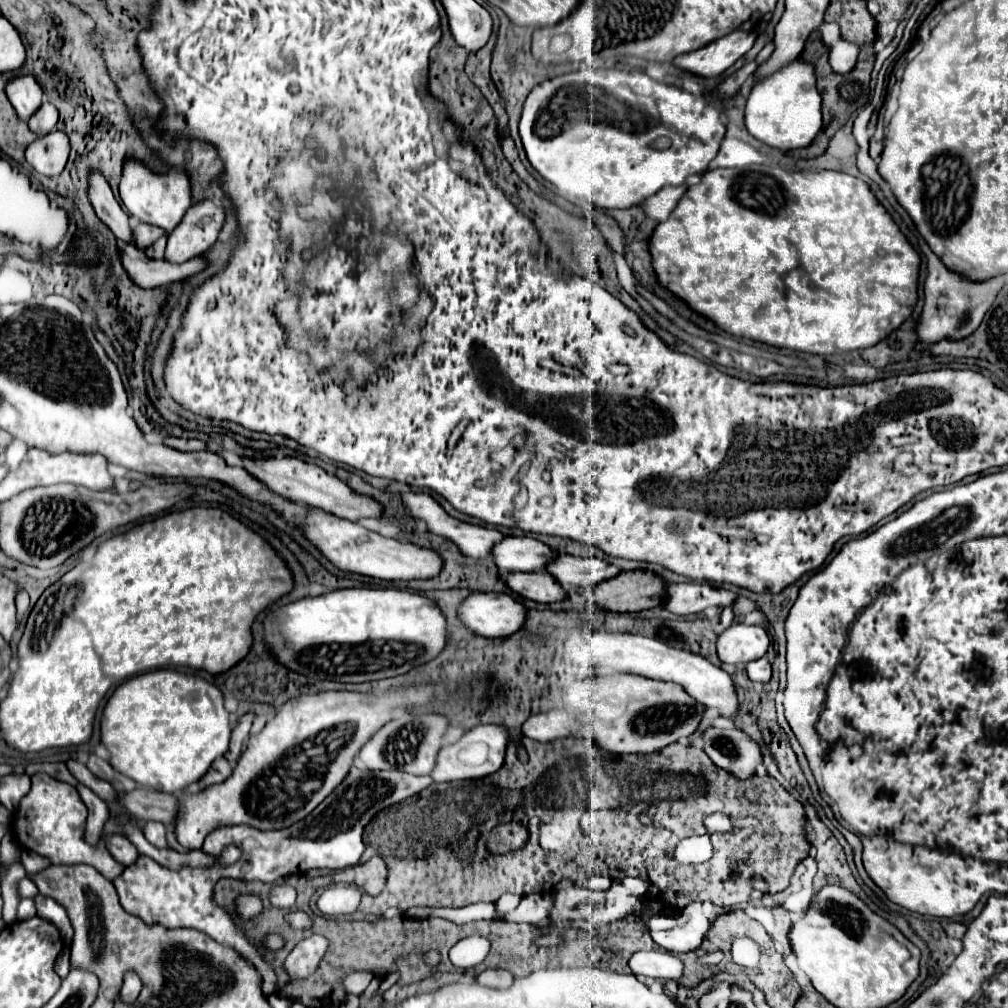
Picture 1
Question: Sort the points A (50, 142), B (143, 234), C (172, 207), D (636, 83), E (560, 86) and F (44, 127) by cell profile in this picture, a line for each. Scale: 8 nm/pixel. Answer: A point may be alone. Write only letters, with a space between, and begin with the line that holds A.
A
B
C
D E
F

